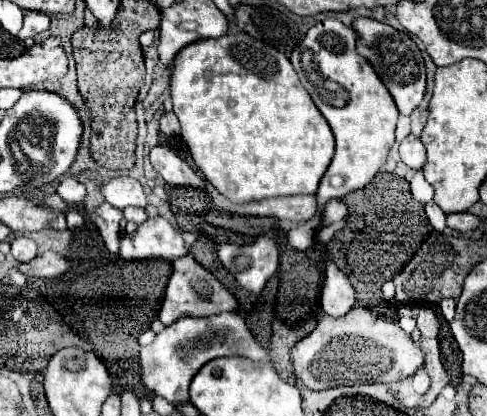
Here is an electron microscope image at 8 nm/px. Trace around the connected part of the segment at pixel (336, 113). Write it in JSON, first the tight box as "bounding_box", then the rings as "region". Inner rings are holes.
{"bounding_box":[289,19,399,209],"region":[[[325,19],[307,31],[289,57],[301,85],[309,91],[337,141],[335,157],[317,189],[319,209],[333,197],[345,197],[355,189],[363,189],[363,185],[367,185],[383,167],[395,141],[399,111],[391,101],[391,93],[387,93],[387,87],[379,81],[373,65],[357,53],[355,43],[357,33],[353,27],[347,27],[337,19]]]}

